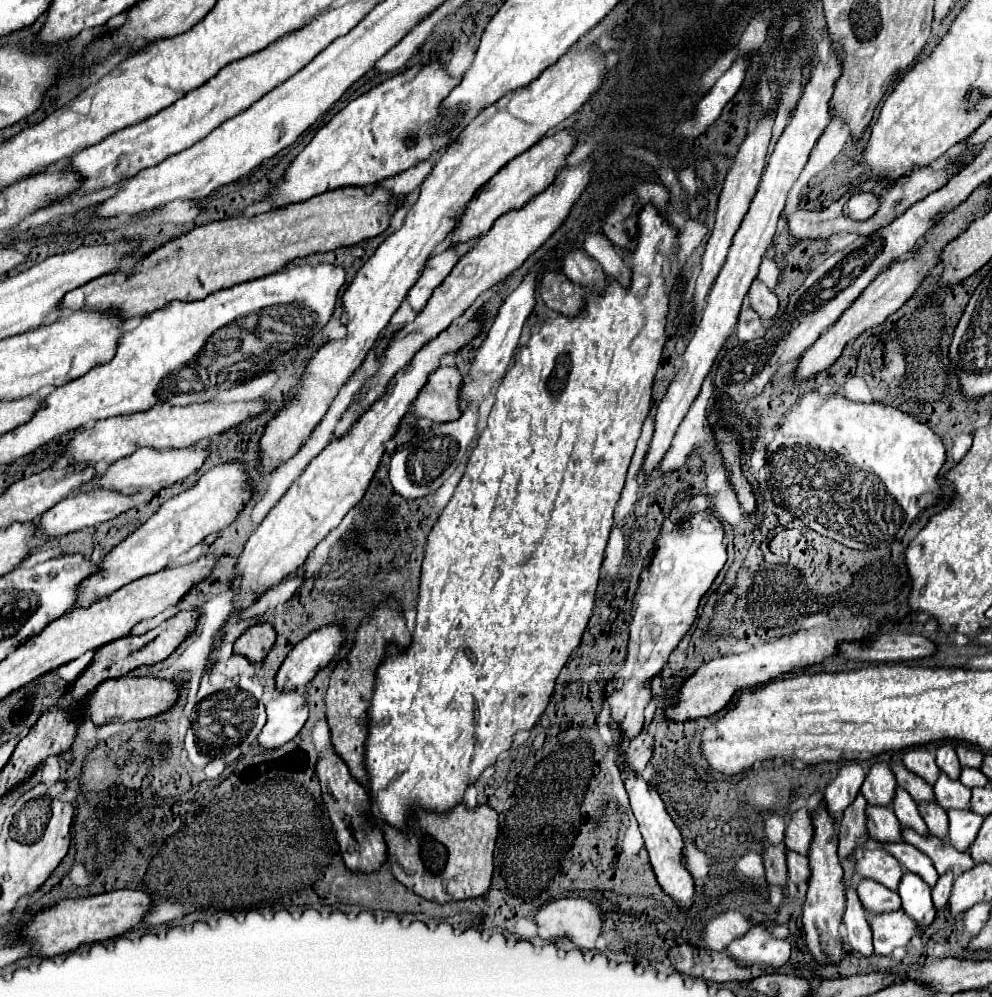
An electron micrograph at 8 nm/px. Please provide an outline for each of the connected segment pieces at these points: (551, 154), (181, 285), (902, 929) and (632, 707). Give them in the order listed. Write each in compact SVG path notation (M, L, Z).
M558 129L556 135L544 137L534 147L530 147L526 153L518 155L506 167L502 167L478 191L478 195L470 201L470 205L466 205L464 213L460 215L460 219L456 221L456 225L452 229L452 247L460 245L460 243L468 243L472 239L478 239L478 237L486 235L492 229L492 225L494 225L494 221L498 217L502 217L506 211L524 207L524 203L528 203L538 193L542 193L554 181L556 169L560 169L564 165L564 159L570 155L570 151L574 147L574 141L576 139L574 139L570 129Z
M346 187L262 215L214 221L154 249L136 265L136 269L100 275L66 293L58 309L116 311L120 319L146 317L152 311L164 309L172 301L204 299L214 291L270 275L298 257L332 251L342 245L354 245L376 237L388 227L394 211L396 205L388 191L376 187L366 195L362 187Z
M900 909L896 913L874 915L870 919L874 933L874 951L878 955L892 955L896 947L908 947L918 935L918 925Z
M702 511L680 519L672 533L666 533L658 539L656 555L648 569L642 571L640 593L638 593L638 609L630 623L630 641L628 655L622 669L616 673L614 691L608 695L610 705L610 731L612 743L628 743L622 751L622 763L632 773L640 775L652 755L652 749L644 745L646 731L644 729L644 709L650 695L650 681L662 671L668 661L668 655L674 651L678 641L690 629L698 603L702 595L710 589L718 571L726 563L726 545L724 545L724 529L710 511Z

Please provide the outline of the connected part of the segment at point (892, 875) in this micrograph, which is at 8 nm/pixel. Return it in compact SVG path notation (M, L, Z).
M880 847L864 849L864 857L856 861L856 871L864 879L878 881L892 891L898 889L900 877L904 875L902 865L886 849L880 849Z

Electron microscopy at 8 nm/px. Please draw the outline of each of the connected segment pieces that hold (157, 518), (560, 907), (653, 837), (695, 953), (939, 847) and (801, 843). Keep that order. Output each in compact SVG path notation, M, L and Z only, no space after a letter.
M224 463L204 473L192 489L168 499L144 525L98 561L98 569L78 585L78 599L74 607L88 607L92 601L108 597L108 593L120 589L120 585L128 585L128 581L158 573L170 559L198 545L206 535L230 525L244 503L252 497L252 489L246 481L248 479L240 463Z
M566 897L552 901L544 905L536 913L536 925L538 925L538 935L542 939L556 939L556 937L568 937L572 943L576 943L580 949L594 949L596 939L602 935L602 915L600 909L596 907L594 901L586 897Z
M620 769L620 771L624 773L622 779L624 779L626 791L630 795L630 807L632 807L632 813L634 813L636 821L638 821L640 833L644 837L644 843L646 843L646 849L648 849L650 863L654 867L656 879L658 879L660 887L664 889L664 893L668 897L672 897L672 901L678 905L678 909L688 911L694 905L694 879L690 875L690 869L684 863L684 847L686 845L684 845L682 833L674 825L670 815L666 813L660 795L642 777L636 777L636 775L628 773L626 769Z
M682 945L682 963L674 963L674 969L682 975L704 977L706 981L750 981L752 971L738 965L726 953L716 953L710 949L700 949L692 945Z
M902 827L902 837L904 837L906 843L914 845L916 849L920 849L922 853L926 853L932 859L938 875L944 875L948 871L954 871L956 875L960 875L960 873L966 873L968 869L974 867L970 853L960 853L952 845L942 843L940 839L936 839L932 835L922 837L922 835L914 833L912 829Z
M798 809L786 829L786 837L784 843L790 851L796 851L804 857L808 857L808 849L812 845L812 837L814 837L814 825L812 825L812 817L806 809Z

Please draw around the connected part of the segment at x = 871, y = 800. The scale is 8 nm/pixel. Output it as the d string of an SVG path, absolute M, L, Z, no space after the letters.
M876 763L866 775L866 781L860 789L868 805L878 805L878 807L890 807L894 801L896 793L896 777L892 769L886 763Z

